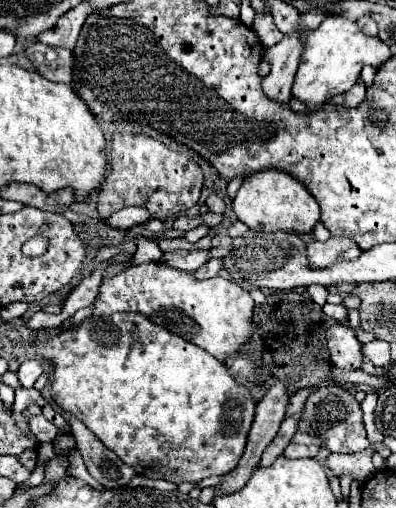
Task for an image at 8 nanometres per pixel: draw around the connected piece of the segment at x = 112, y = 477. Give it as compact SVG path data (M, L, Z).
M71 416L69 428L75 438L75 448L83 456L87 472L97 482L113 488L127 484L135 476L135 470L125 466L125 462L113 450L105 448L105 444L101 444L101 440L97 440L97 436L81 420Z

